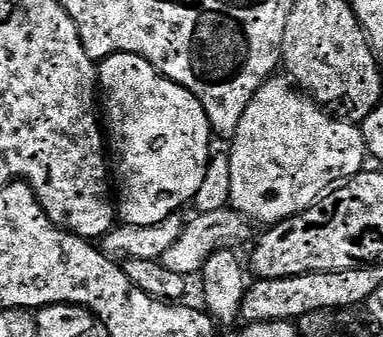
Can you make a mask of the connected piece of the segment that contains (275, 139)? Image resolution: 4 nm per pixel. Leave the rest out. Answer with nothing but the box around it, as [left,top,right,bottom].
[228,79,367,226]

